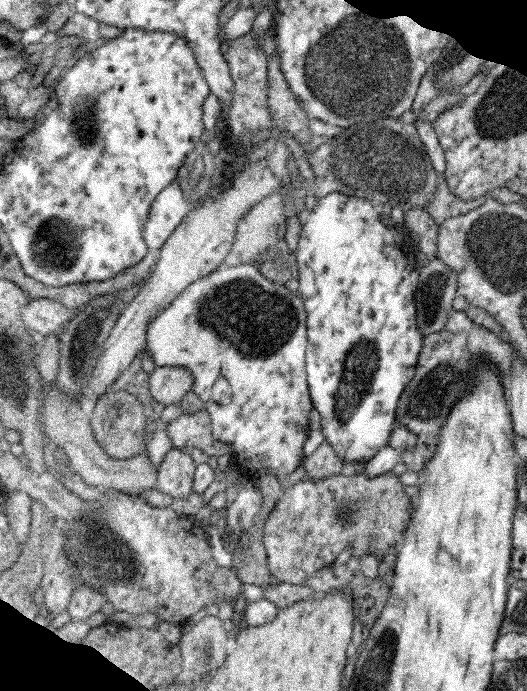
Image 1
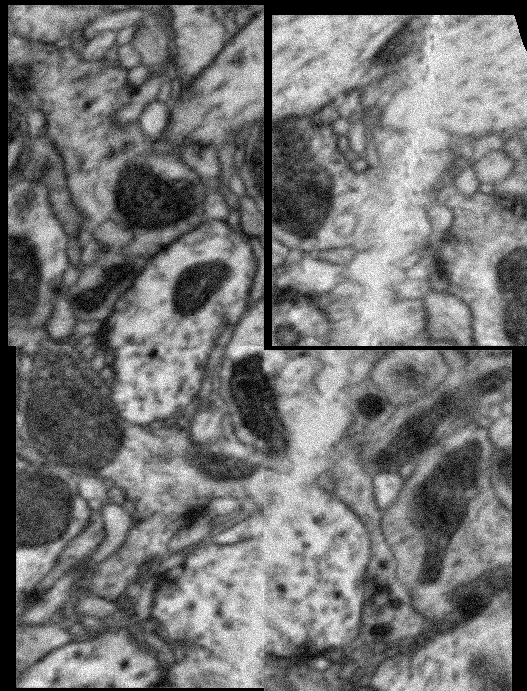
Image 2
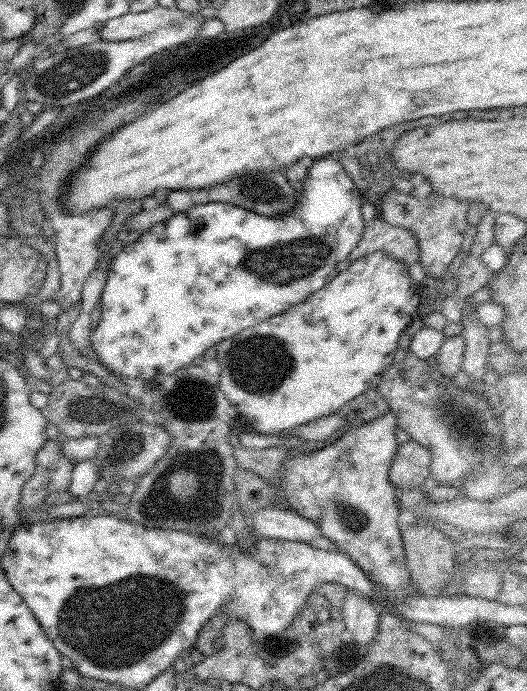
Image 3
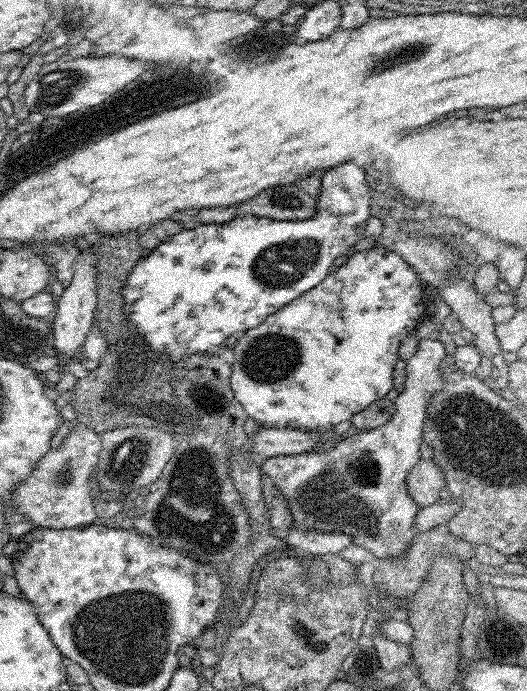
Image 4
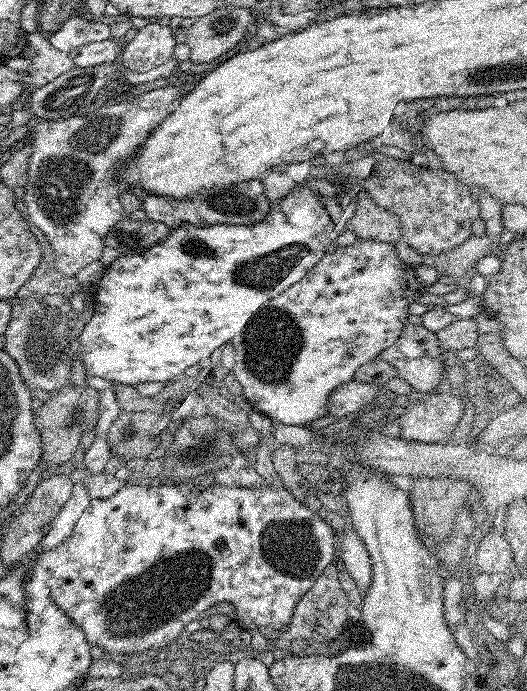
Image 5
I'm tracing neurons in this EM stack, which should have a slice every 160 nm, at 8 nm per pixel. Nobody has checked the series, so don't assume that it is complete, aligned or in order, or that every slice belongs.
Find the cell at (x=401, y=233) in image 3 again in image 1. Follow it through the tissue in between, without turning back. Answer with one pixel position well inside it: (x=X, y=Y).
(x=322, y=463)

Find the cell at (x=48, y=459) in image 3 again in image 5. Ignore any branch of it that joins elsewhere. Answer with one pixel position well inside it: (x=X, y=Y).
(x=50, y=496)

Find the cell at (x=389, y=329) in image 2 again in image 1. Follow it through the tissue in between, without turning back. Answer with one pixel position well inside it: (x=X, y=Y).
(x=176, y=471)

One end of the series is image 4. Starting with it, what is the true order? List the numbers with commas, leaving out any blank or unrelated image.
4, 3, 5, 1, 2

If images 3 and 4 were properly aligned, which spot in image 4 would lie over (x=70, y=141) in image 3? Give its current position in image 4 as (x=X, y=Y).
(x=75, y=145)

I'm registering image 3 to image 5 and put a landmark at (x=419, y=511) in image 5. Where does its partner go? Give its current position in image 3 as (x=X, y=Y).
(x=400, y=536)

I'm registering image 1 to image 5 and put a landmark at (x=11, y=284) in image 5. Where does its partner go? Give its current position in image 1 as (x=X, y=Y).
(x=438, y=155)

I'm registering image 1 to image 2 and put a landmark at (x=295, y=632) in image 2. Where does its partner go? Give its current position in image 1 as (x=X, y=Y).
(x=46, y=155)

